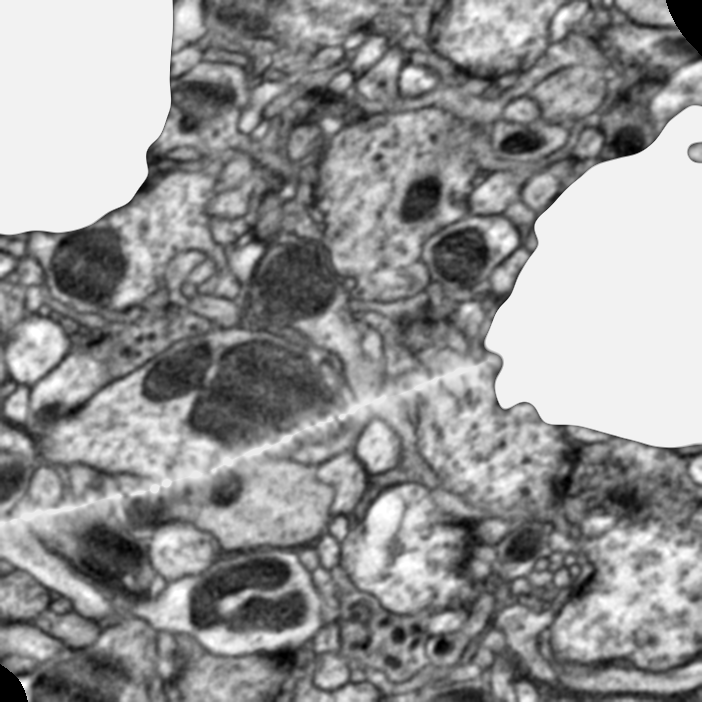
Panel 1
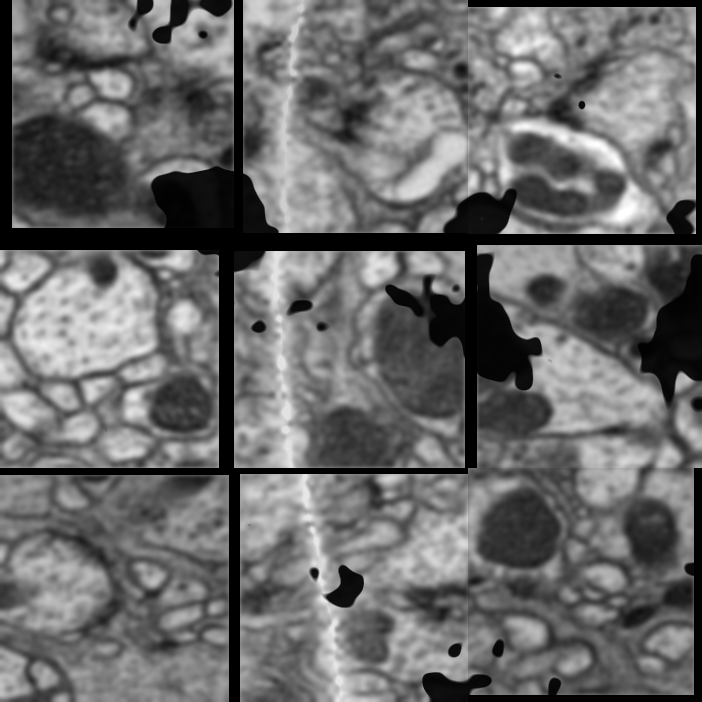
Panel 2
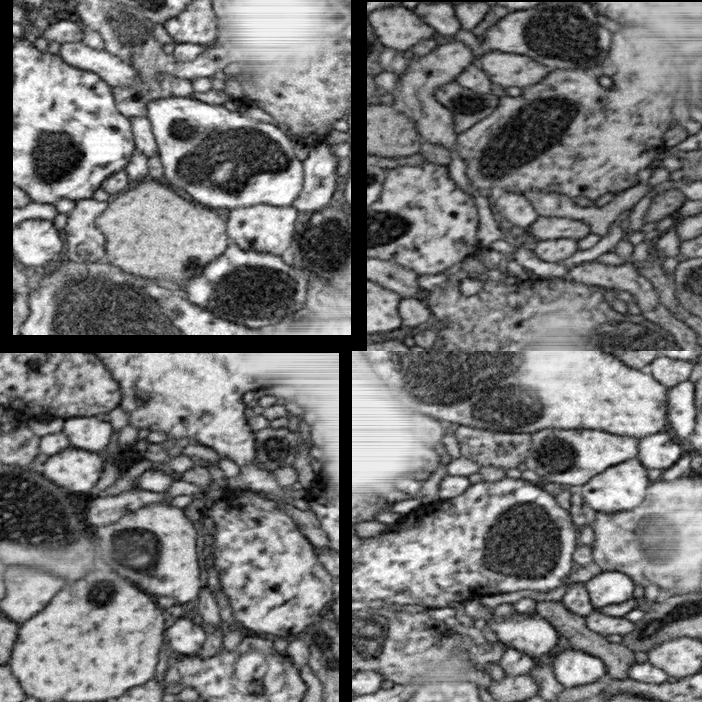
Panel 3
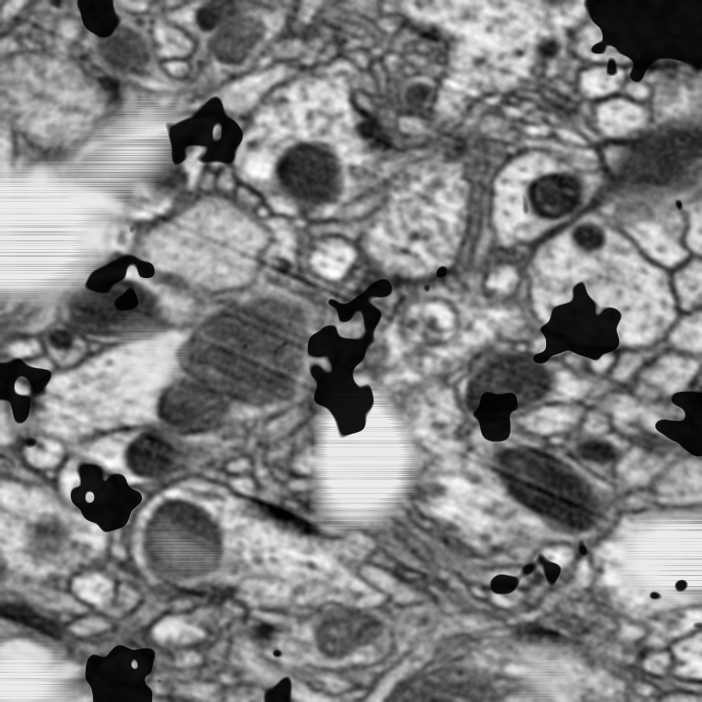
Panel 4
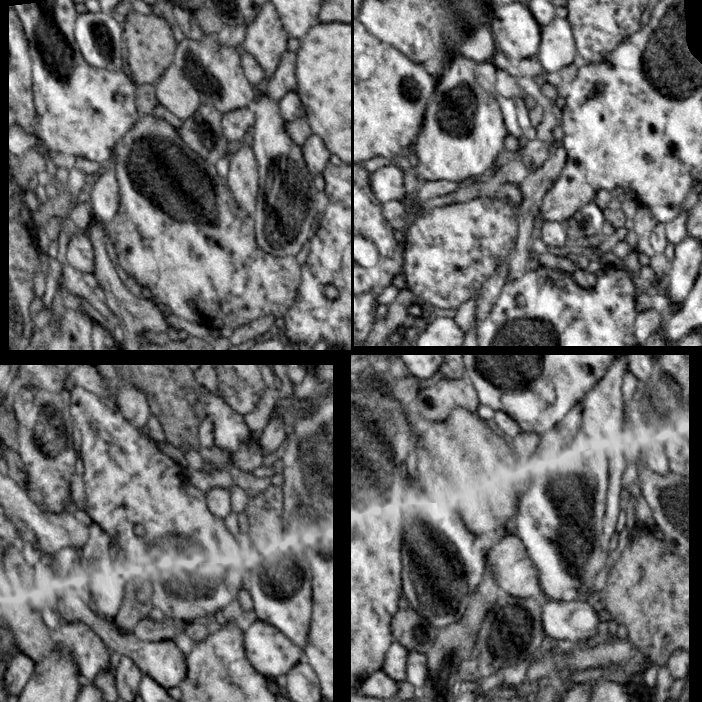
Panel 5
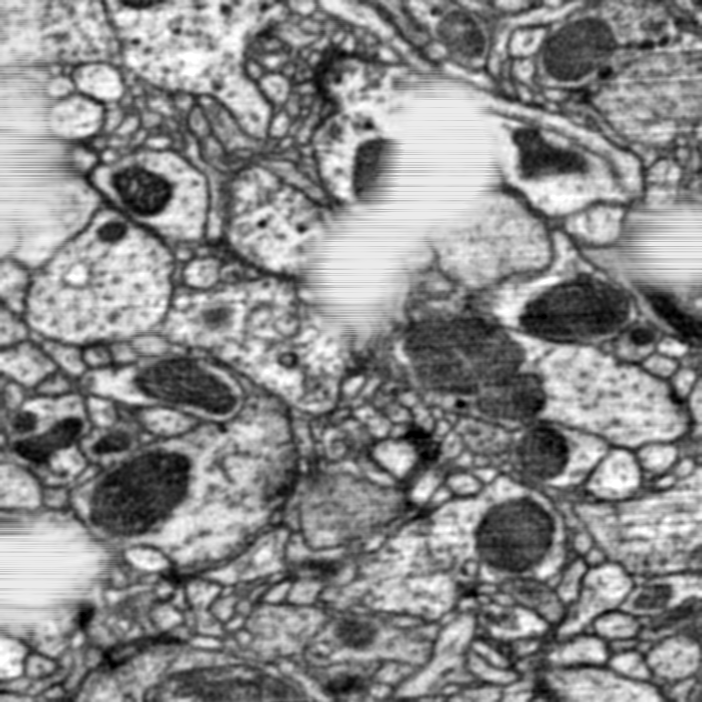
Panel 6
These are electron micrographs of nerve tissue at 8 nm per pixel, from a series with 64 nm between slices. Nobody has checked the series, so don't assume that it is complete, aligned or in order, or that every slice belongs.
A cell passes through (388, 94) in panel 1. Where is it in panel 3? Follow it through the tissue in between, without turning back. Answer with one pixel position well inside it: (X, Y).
(548, 228)

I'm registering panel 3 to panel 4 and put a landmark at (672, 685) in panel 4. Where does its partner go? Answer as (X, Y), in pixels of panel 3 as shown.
(396, 336)

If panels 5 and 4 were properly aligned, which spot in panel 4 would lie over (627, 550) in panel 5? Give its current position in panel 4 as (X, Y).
(98, 117)

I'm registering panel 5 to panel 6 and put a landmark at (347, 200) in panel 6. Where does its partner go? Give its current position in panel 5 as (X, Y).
(493, 311)

